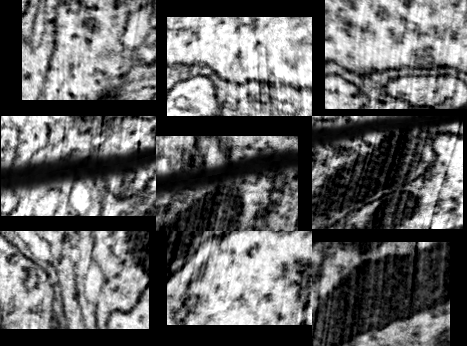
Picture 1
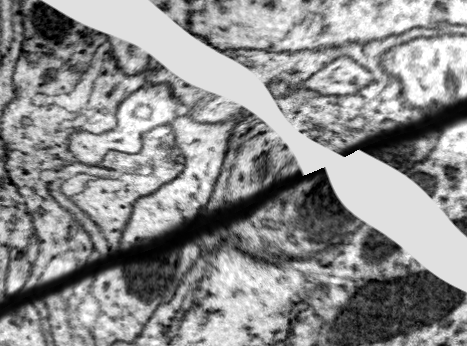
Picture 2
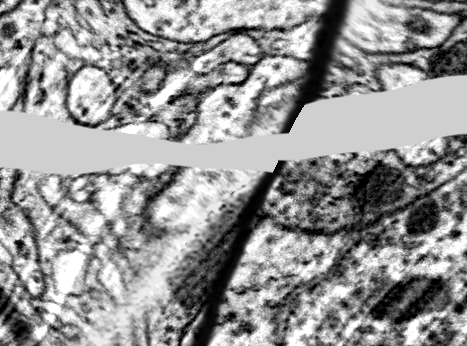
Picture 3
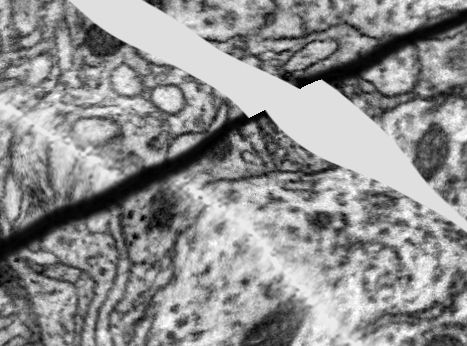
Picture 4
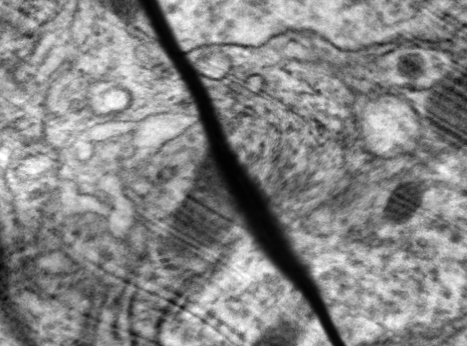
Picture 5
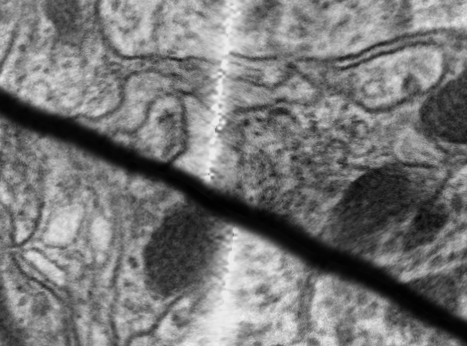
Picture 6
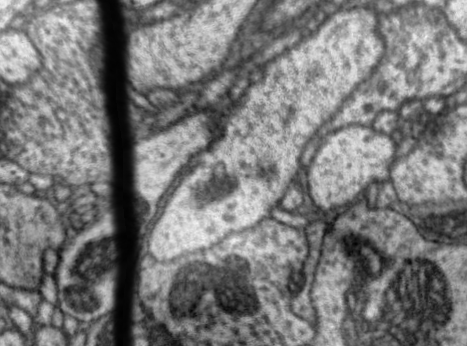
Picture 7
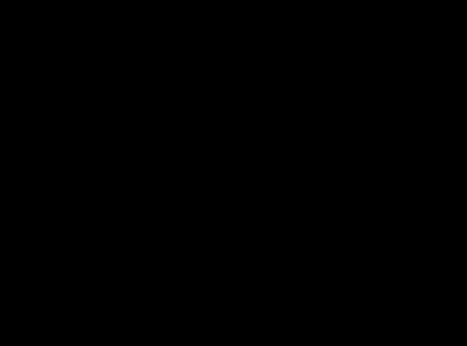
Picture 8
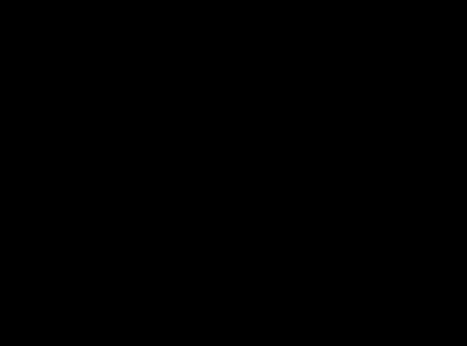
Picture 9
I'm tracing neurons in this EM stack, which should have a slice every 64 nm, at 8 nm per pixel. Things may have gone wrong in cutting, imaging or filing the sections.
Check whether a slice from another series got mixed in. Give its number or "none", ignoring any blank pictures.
7

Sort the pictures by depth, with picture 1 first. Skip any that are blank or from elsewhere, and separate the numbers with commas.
1, 2, 6, 3, 5, 4

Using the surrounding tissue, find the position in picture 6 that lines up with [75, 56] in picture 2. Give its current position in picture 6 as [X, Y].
[79, 41]

